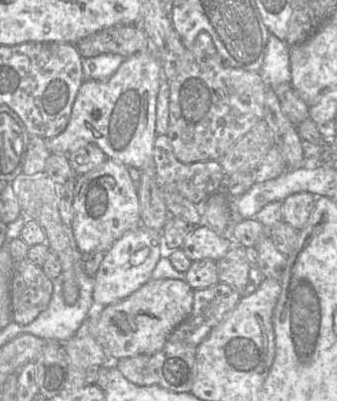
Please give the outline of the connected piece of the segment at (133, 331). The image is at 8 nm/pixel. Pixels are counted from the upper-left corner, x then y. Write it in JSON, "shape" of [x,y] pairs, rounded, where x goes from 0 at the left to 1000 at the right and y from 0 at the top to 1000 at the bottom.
{"shape":[[[445,696],[377,743],[270,781],[264,820],[323,890],[356,898],[475,875],[499,840],[570,778],[576,721],[528,696]]]}

